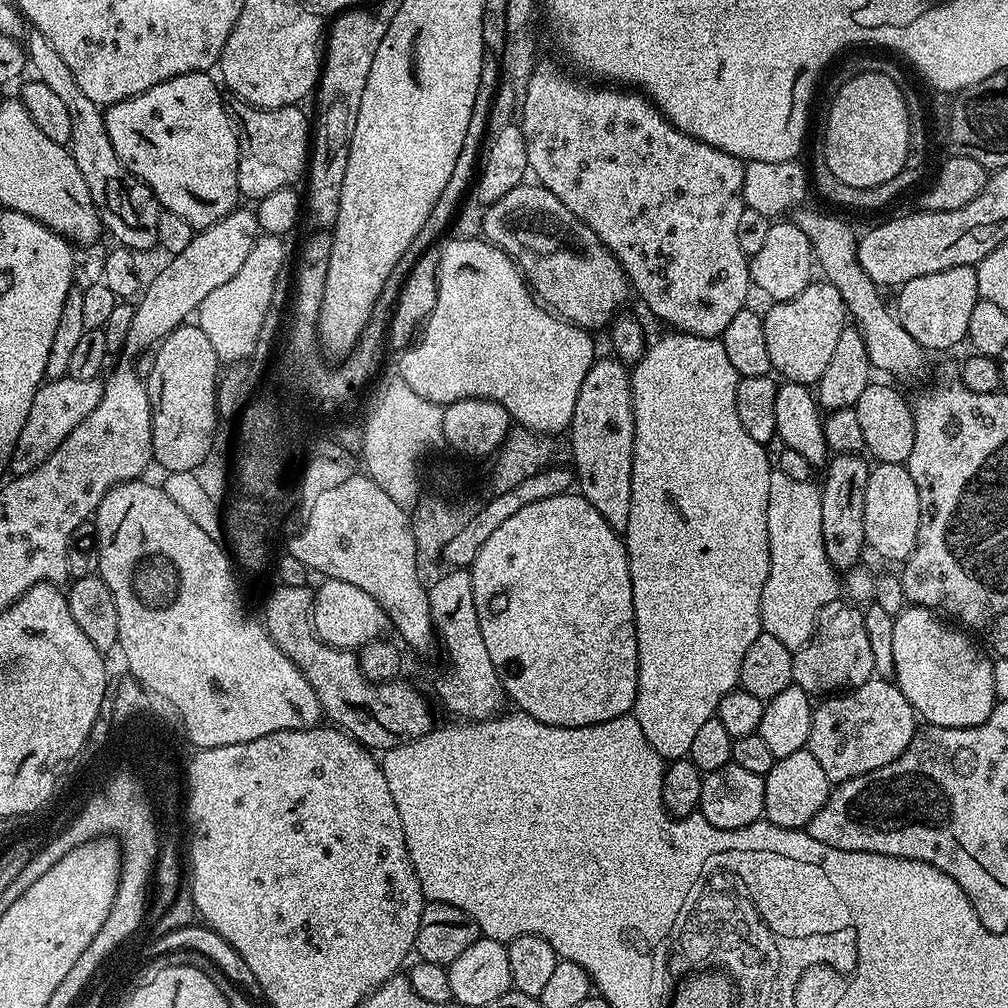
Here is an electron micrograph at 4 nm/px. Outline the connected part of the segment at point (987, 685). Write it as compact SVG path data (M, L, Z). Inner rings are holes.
M905 609L894 622L894 682L911 702L917 717L925 725L947 728L969 728L986 722L998 703L993 661L980 653L981 645L971 635L945 622L932 609Z

